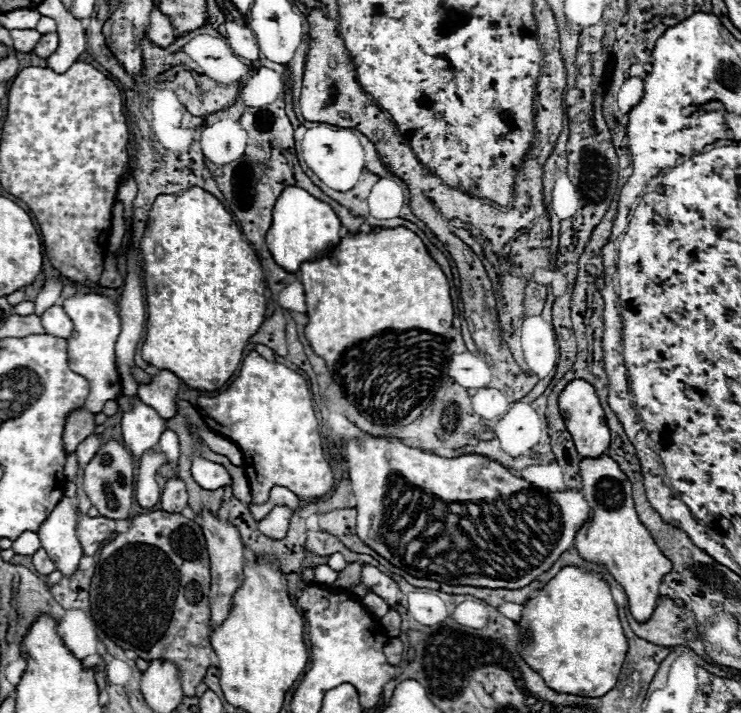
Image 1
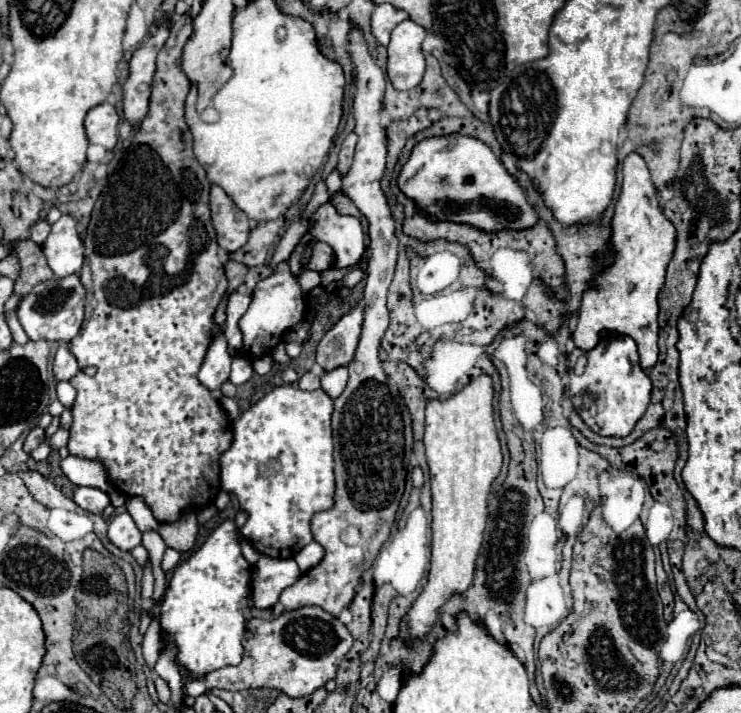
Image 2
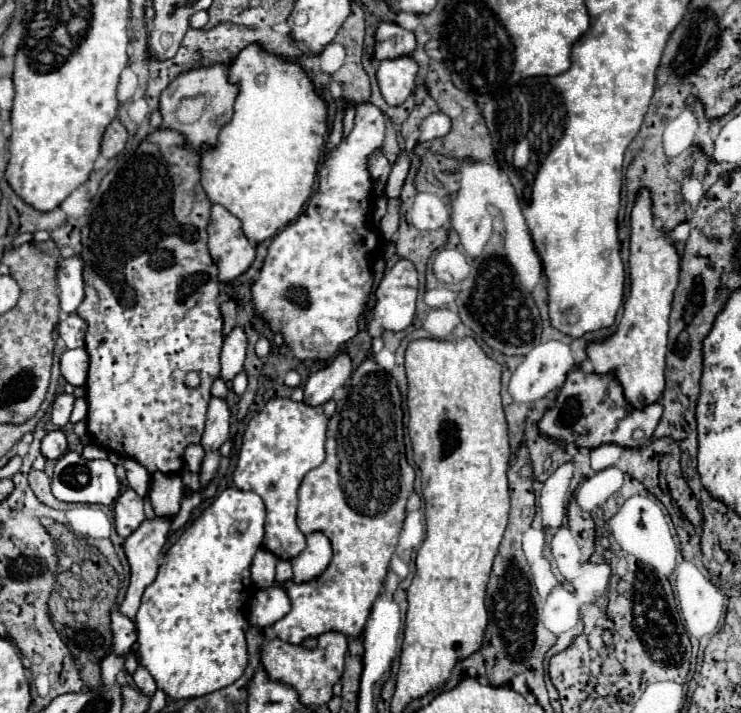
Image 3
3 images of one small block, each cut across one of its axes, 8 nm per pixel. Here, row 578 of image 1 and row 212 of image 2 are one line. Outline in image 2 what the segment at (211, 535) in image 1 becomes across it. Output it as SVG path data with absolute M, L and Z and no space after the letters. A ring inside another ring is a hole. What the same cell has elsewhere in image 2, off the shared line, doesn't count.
M212 186L210 190L210 210L220 248L226 252L240 250L250 234L250 220L246 214L238 210L238 206L218 186Z

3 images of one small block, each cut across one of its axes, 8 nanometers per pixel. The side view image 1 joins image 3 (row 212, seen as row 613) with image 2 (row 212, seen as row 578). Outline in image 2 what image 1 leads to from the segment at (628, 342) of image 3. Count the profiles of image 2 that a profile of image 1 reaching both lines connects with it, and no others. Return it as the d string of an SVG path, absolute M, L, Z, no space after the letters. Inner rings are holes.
M628 154L622 172L624 184L612 218L616 264L598 276L590 286L590 292L582 298L572 340L580 350L588 352L600 342L604 332L632 336L638 344L640 366L648 370L658 362L658 294L664 286L666 266L676 248L676 230L658 208L658 190L650 180L642 156Z

